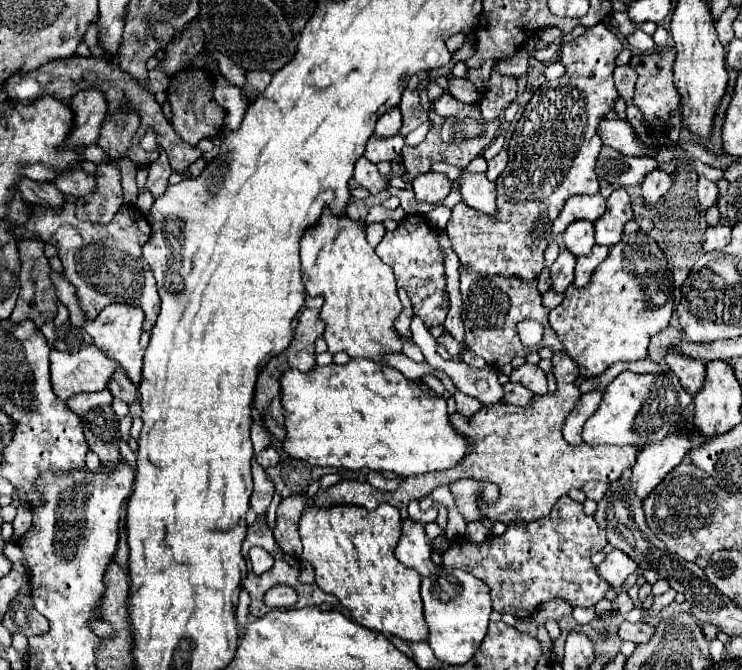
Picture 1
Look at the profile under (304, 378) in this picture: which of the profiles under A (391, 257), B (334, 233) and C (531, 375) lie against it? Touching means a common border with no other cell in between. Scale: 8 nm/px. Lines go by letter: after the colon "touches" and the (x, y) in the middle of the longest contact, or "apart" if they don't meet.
A: apart
B: touches (366, 358)
C: apart

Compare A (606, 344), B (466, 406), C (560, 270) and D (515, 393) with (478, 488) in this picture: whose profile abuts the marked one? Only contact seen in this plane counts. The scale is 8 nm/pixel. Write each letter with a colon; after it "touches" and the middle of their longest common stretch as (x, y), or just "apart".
A: apart
B: apart
C: apart
D: apart

